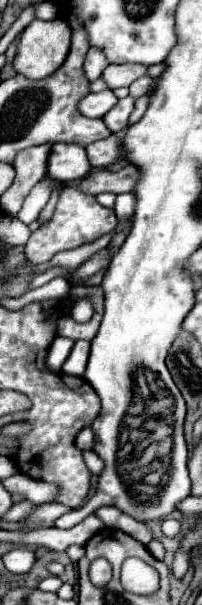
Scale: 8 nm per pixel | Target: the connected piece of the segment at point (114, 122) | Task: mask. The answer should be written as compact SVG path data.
M128 95L126 99L120 99L120 101L112 107L112 111L104 115L106 127L108 127L112 133L116 133L116 131L128 127L128 117L130 117L132 109L134 109L134 97Z

